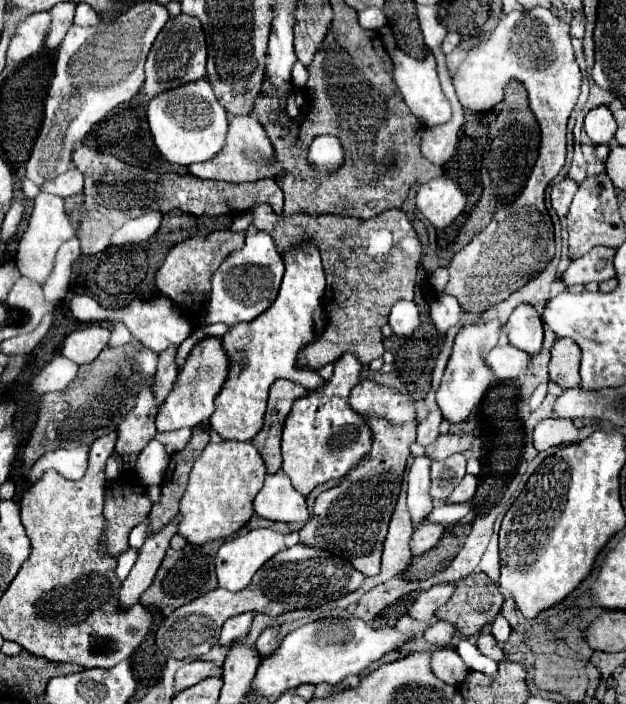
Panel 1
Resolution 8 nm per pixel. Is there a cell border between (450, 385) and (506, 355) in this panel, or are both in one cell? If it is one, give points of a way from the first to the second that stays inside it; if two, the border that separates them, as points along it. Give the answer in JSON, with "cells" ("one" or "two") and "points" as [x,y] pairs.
{"cells":"two","points":[[495,382],[494,374],[492,373],[491,368],[489,368],[489,365],[486,363],[486,353],[488,353],[488,351],[491,351],[498,344]]}

